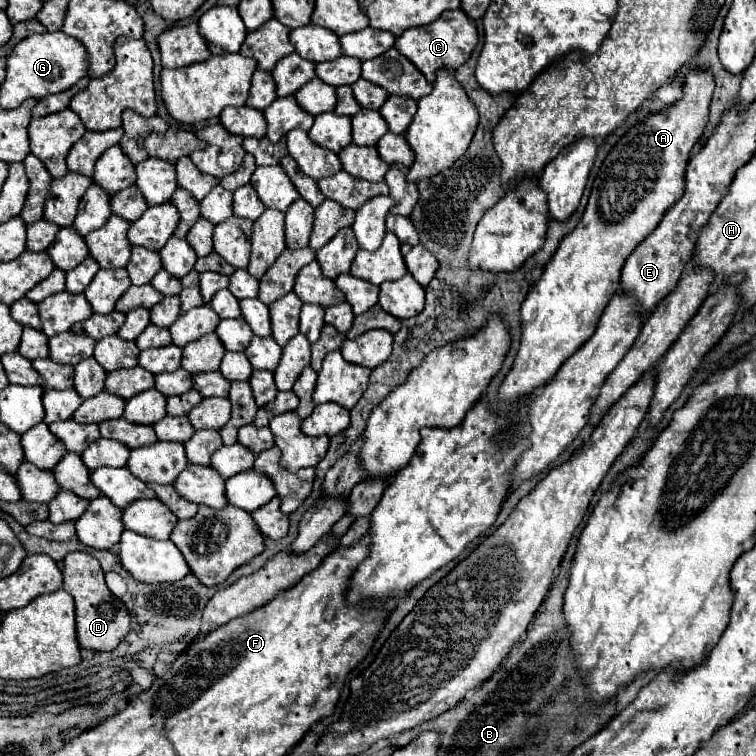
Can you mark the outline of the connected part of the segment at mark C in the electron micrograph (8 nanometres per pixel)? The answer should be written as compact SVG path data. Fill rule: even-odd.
M451 10L451 12L443 12L435 22L427 24L427 26L417 26L417 28L409 28L405 30L397 40L395 40L395 48L407 56L427 78L427 82L435 80L435 72L439 68L449 68L449 70L457 70L461 64L465 64L473 52L473 48L477 46L477 28L475 24L467 18L467 14L463 10Z

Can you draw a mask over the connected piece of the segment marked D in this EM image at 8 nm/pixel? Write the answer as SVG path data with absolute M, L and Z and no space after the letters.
M69 552L63 560L63 588L75 600L77 638L79 638L81 648L91 648L99 652L117 648L117 644L131 630L131 618L123 602L109 592L99 562L87 552Z

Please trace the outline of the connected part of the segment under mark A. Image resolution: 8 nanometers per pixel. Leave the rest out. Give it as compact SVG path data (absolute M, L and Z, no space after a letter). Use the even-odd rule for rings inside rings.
M691 70L685 76L683 84L683 96L673 106L659 110L655 114L649 114L647 118L639 120L635 126L631 126L625 136L611 148L607 158L603 160L597 178L593 182L593 190L589 196L589 204L583 212L583 218L575 226L573 232L569 232L557 252L553 254L551 262L545 266L539 282L531 288L529 296L525 298L521 306L521 346L515 356L513 368L507 374L507 378L501 384L499 396L505 400L517 400L529 392L533 392L539 386L545 386L559 366L575 354L595 332L597 322L613 298L613 294L619 290L619 278L621 268L627 260L627 256L635 250L639 242L643 242L661 222L663 214L683 196L685 192L685 168L689 162L691 148L699 140L699 136L705 130L705 124L709 120L709 102L715 88L715 80L711 72L707 70Z

